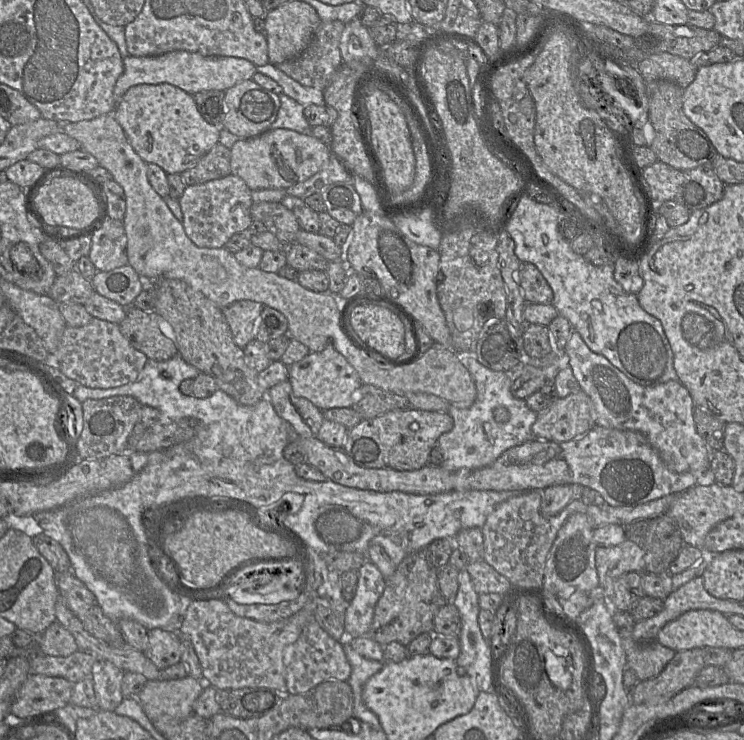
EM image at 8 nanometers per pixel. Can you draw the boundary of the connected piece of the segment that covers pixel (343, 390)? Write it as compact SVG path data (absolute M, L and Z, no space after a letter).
M328 344L321 352L310 352L302 360L293 363L289 367L288 380L295 396L308 399L322 411L352 407L363 384L354 367L332 344Z

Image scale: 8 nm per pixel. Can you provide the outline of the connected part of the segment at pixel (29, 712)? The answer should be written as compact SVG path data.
M29 675L11 706L11 715L31 720L70 703L74 684L62 677Z

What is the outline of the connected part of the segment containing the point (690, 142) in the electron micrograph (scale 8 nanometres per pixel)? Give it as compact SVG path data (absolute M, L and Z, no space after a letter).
M668 80L647 82L646 93L649 102L649 116L655 138L650 148L659 161L673 168L686 171L706 163L712 163L720 156L705 132L696 126L683 111L684 88Z

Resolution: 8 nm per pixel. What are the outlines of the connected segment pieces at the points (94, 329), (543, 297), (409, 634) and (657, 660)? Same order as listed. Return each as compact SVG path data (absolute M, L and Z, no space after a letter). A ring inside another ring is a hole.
M93 318L82 327L67 326L59 340L55 353L56 367L68 378L89 388L108 389L136 381L148 358L131 346L122 335L119 324Z
M522 263L519 283L526 303L552 304L553 291L535 265Z
M425 550L406 556L396 567L394 574L385 579L385 588L374 611L367 636L382 646L399 642L404 646L425 632L433 632L434 618L438 610L448 603L438 587L438 570L425 557Z
M619 630L619 633L627 655L627 666L636 672L640 681L656 677L676 654L657 640L649 643L636 642L632 630Z

